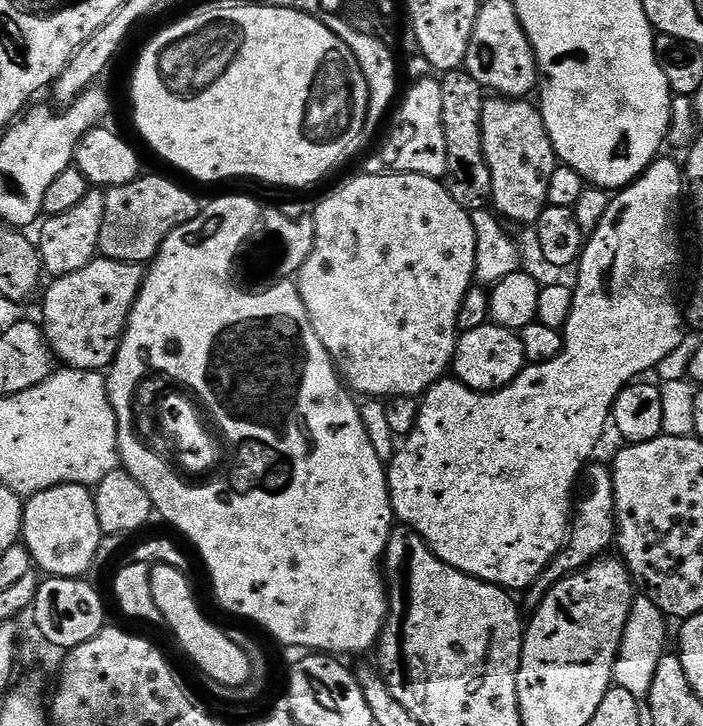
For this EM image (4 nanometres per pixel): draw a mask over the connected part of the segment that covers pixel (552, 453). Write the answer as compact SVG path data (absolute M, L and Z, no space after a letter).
M658 158L656 161L651 164L651 166L646 169L643 174L637 178L632 184L628 184L624 188L619 189L609 199L608 209L606 210L606 214L602 214L602 222L598 222L598 226L593 232L587 237L586 243L584 245L583 252L580 253L580 259L578 261L578 267L575 269L576 272L576 284L574 283L574 287L572 288L572 305L570 306L570 318L567 322L564 323L562 329L562 335L564 338L564 349L560 351L554 358L550 358L546 362L542 362L541 364L528 364L522 369L522 371L518 374L518 378L514 378L514 382L512 384L506 385L505 388L498 389L497 392L475 392L474 389L466 387L466 385L455 378L441 378L436 381L435 384L432 385L431 388L428 389L427 392L424 393L422 399L420 400L420 409L418 410L418 422L414 426L414 430L409 434L409 436L397 447L390 463L387 465L386 471L388 474L388 493L390 494L390 498L392 499L392 514L393 517L403 527L412 528L417 532L417 534L424 539L425 542L428 543L429 548L431 548L434 555L438 557L442 562L446 562L446 566L454 566L454 570L458 570L462 574L466 574L467 576L473 576L474 578L478 578L479 580L485 580L487 584L496 584L500 588L505 590L513 590L512 588L520 588L520 590L527 590L533 582L539 578L543 572L547 570L550 566L550 562L553 558L556 557L559 552L564 549L564 542L568 538L568 533L570 531L570 517L574 512L574 492L572 496L572 487L577 487L578 481L581 479L582 473L586 467L586 465L593 459L592 456L596 452L596 447L600 444L600 439L604 436L604 427L607 429L610 424L610 417L612 414L612 404L616 401L616 396L619 394L623 388L627 388L629 384L633 383L637 378L643 377L640 376L643 372L651 373L660 362L672 350L679 346L680 343L683 342L684 337L686 335L686 320L682 315L682 308L676 305L676 292L672 289L672 279L676 276L676 271L680 268L680 244L676 241L676 224L672 221L672 215L676 212L676 199L679 196L683 197L686 192L686 181L684 178L684 174L679 163L675 164L672 160L664 160L665 158Z

